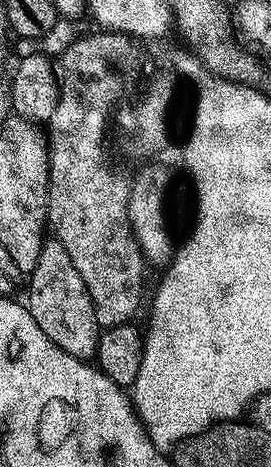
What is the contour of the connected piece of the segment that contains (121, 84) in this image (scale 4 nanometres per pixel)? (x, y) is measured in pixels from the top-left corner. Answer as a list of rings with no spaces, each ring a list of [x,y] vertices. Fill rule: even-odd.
[[[91,33],[80,37],[66,49],[61,55],[61,63],[59,59],[59,105],[55,105],[55,113],[51,113],[47,124],[47,142],[49,145],[49,217],[48,226],[51,228],[52,234],[61,240],[63,249],[67,249],[67,253],[71,257],[75,269],[79,269],[79,277],[83,277],[83,281],[87,285],[87,293],[93,302],[95,309],[95,317],[97,318],[98,328],[118,327],[124,323],[130,322],[134,317],[133,314],[141,307],[141,290],[145,287],[145,269],[147,262],[141,253],[140,245],[137,244],[136,237],[133,235],[132,225],[129,223],[128,209],[131,196],[131,185],[129,187],[129,179],[121,171],[116,171],[111,164],[105,163],[105,130],[109,127],[109,115],[113,115],[115,108],[107,103],[107,101],[116,101],[120,104],[126,96],[130,94],[127,89],[127,81],[135,81],[135,71],[141,71],[137,67],[137,55],[135,49],[129,45],[128,35],[120,33],[103,33],[103,45],[111,51],[103,53],[101,57],[91,55],[89,47],[91,47]]]

